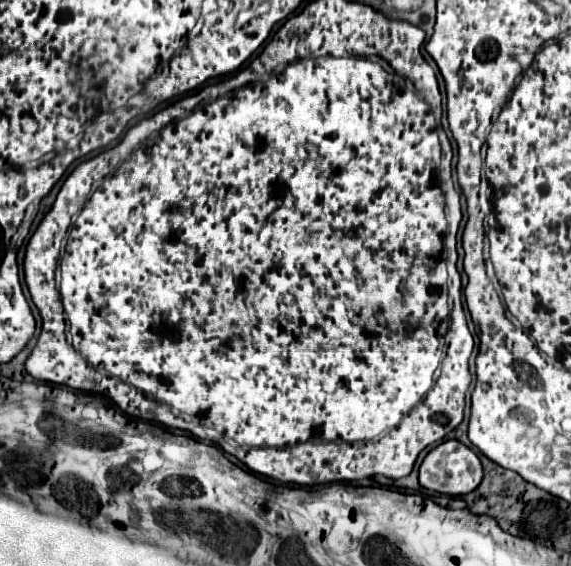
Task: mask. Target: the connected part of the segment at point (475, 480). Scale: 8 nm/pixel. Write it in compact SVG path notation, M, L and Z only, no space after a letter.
M448 439L434 447L420 465L420 485L430 491L446 493L446 495L466 495L474 491L482 481L482 463L476 453L456 439Z

